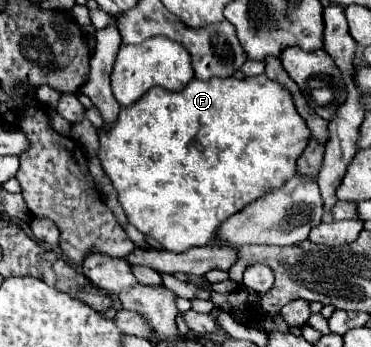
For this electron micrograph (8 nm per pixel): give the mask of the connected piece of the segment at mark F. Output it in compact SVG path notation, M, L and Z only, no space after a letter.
M255 75L255 77L245 77L245 79L235 79L235 77L219 79L219 77L215 77L209 81L191 79L189 85L179 93L167 91L163 87L153 87L131 107L121 107L119 119L117 119L117 123L113 123L111 131L109 133L99 131L99 141L101 141L99 159L101 159L105 173L109 175L111 183L113 183L113 187L119 193L119 203L121 203L129 223L135 225L141 233L153 237L157 243L161 243L169 251L187 251L189 247L201 247L201 245L211 243L219 223L223 223L227 217L235 215L245 205L253 203L255 199L263 197L265 193L281 187L285 183L285 179L291 179L291 175L297 173L297 159L305 151L309 139L311 139L311 131L305 125L305 119L295 111L291 93L283 85L279 85L277 81L271 81L267 75Z

